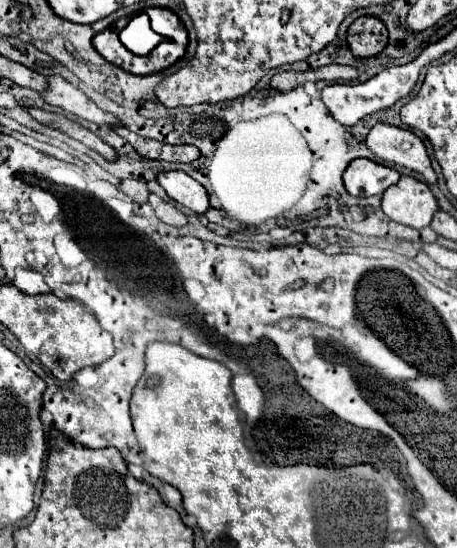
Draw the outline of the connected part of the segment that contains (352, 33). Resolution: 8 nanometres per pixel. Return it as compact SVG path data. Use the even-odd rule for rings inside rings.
M359 17L351 23L347 41L355 57L375 57L387 47L387 27L377 17Z

